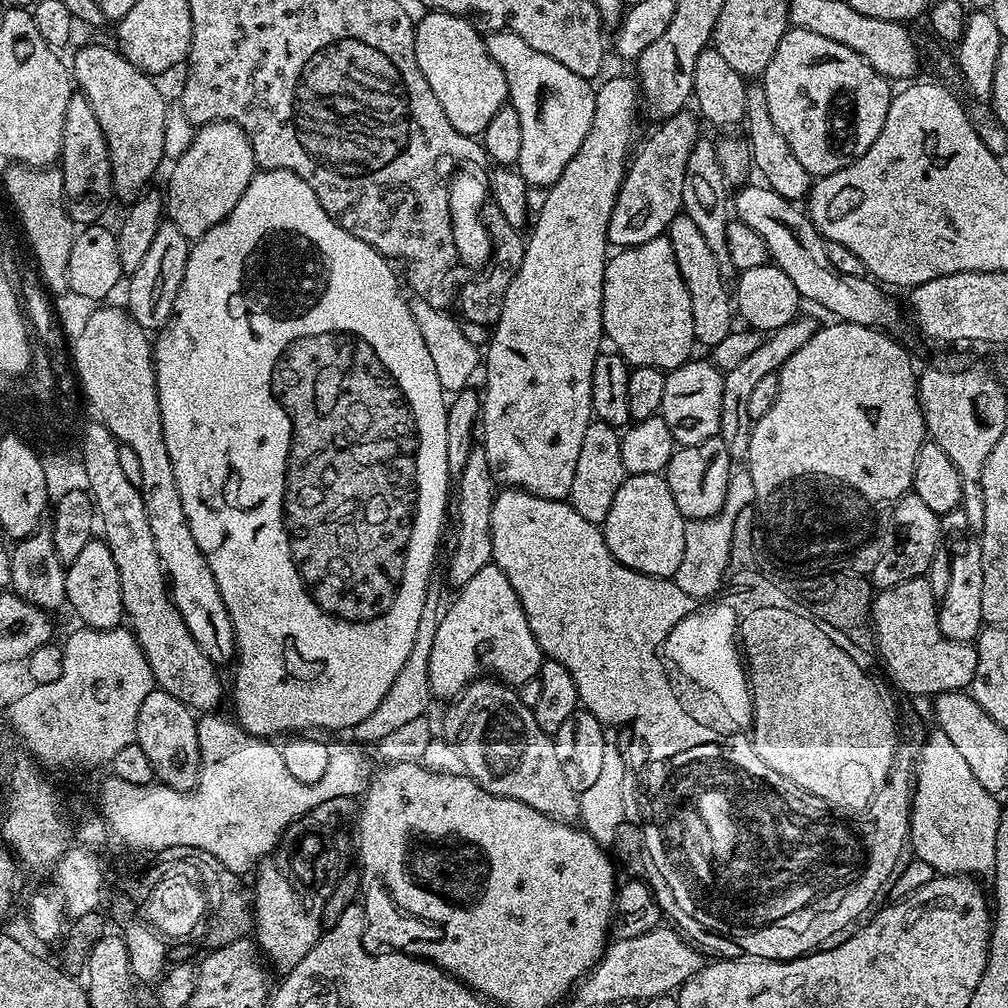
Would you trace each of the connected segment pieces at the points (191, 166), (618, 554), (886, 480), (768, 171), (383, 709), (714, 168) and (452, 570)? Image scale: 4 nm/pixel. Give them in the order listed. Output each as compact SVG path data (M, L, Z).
M215 120L213 124L199 125L190 142L190 150L186 150L182 158L175 160L171 168L168 196L166 192L166 216L170 223L178 226L178 230L182 230L182 234L192 242L199 241L215 224L223 222L229 210L240 201L240 196L246 190L246 186L250 186L253 176L258 171L254 150L246 134L233 120Z
M625 475L618 494L614 494L602 531L606 546L618 563L647 576L672 578L682 560L685 523L684 515L674 506L674 494L670 494L663 475Z
M831 322L825 326L817 327L816 332L795 354L790 354L778 373L780 385L778 386L778 398L774 398L774 406L762 414L760 420L755 421L752 431L748 437L748 454L746 457L746 469L754 480L756 490L765 492L776 492L777 482L783 482L784 476L804 472L832 472L832 476L840 476L840 480L848 480L856 484L856 488L864 488L868 496L888 496L893 502L900 499L912 488L912 479L916 473L916 459L918 450L924 445L926 429L924 423L924 412L920 408L919 394L917 392L917 369L912 369L912 360L908 352L896 340L891 340L887 331L878 328L867 328L857 324L845 324L843 322Z
M759 83L748 84L746 114L742 124L743 127L748 127L746 139L752 155L752 167L757 173L761 172L764 175L763 183L778 194L782 194L782 198L793 202L803 201L812 190L813 177L808 175L806 166L798 162L798 157L794 155L794 150L790 150L786 138L782 138L778 126L774 126L774 118L770 118L770 106L766 106L766 94Z
M433 583L427 590L426 601L422 604L421 617L418 618L417 633L414 634L414 643L410 648L409 657L406 663L398 672L398 675L390 684L382 702L374 708L374 713L370 717L358 722L350 730L360 742L379 743L379 740L390 734L391 731L398 730L399 727L409 723L411 719L418 718L427 713L428 702L432 700L429 690L429 660L430 651L433 649L434 637L438 632L444 617L447 603L442 594L440 585Z
M697 139L686 161L686 178L682 178L682 212L696 223L710 250L714 250L714 258L718 258L718 270L722 270L725 278L732 278L737 271L730 262L730 250L726 242L726 226L730 219L730 185L722 174L722 166L718 166L715 143L711 139L704 139Z
M473 446L470 458L466 458L466 466L462 466L462 474L454 484L454 508L458 510L456 520L460 530L452 557L448 560L448 580L453 584L453 589L466 586L466 582L470 582L470 578L474 578L482 566L493 563L492 507L497 491L498 485L490 470L490 462L486 462L486 450L482 446Z

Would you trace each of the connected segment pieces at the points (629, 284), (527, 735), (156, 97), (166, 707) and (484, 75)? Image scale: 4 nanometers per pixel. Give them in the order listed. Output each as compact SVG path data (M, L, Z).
M667 235L650 238L650 242L642 242L642 246L621 248L604 265L604 305L602 306L604 319L604 335L610 341L611 347L628 361L632 368L650 366L661 370L671 370L682 366L693 355L692 348L697 347L694 334L694 313L690 310L690 290L686 290L686 282L682 282L682 274L678 270L678 262L674 262L674 246L670 246Z
M481 678L472 681L459 696L455 697L447 705L448 713L444 716L444 732L442 732L443 739L447 740L449 744L455 745L456 750L461 758L460 768L471 778L482 790L486 790L495 796L502 798L510 798L522 802L526 806L530 806L534 810L541 812L543 816L550 817L551 820L559 820L561 822L575 821L579 814L579 795L569 787L569 783L565 781L565 777L561 771L561 765L558 763L558 755L555 750L555 742L553 737L548 736L538 726L538 722L534 718L531 708L527 708L519 701L519 694L515 687L509 686L495 678Z
M86 45L70 60L70 71L75 87L90 102L90 110L94 110L98 126L102 126L110 158L115 199L124 200L123 202L138 199L151 185L148 183L159 170L160 164L165 163L164 143L170 107L164 101L163 94L156 89L156 84L152 81L155 79L149 73L135 68L115 47Z
M154 688L142 702L135 726L136 744L149 759L153 777L165 787L178 791L195 788L199 768L197 719L192 710L182 701Z
M431 10L423 15L415 21L414 54L418 58L418 70L430 82L430 90L434 90L434 98L438 98L446 118L450 118L450 126L467 136L483 137L490 118L508 100L506 74L490 58L485 37L471 19Z

